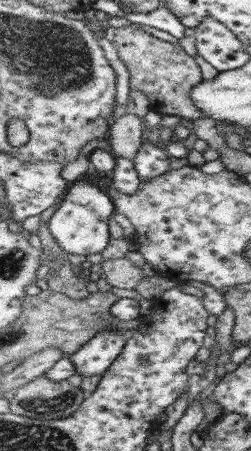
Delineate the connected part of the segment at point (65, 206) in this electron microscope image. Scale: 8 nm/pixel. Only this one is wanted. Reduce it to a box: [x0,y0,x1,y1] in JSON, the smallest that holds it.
[48,177,117,256]

